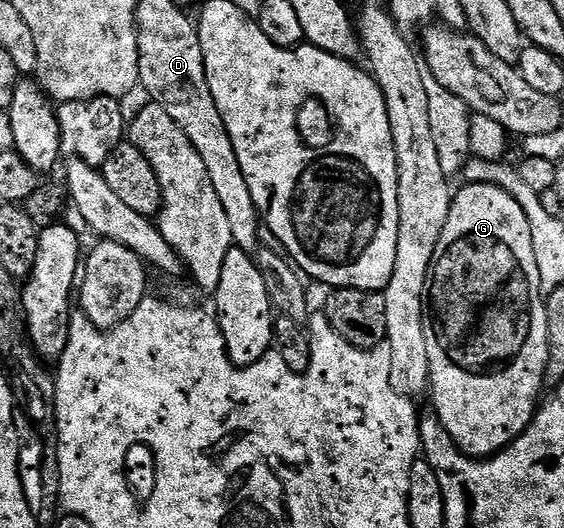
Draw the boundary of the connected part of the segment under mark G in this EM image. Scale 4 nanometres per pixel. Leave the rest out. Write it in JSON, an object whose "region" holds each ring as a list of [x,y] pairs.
{"region":[[[466,184],[457,189],[450,201],[448,222],[444,226],[444,234],[440,234],[438,254],[434,257],[434,266],[428,281],[428,307],[424,322],[424,338],[428,342],[428,366],[430,367],[429,395],[434,395],[433,411],[438,421],[448,430],[452,442],[465,456],[489,458],[502,452],[520,434],[524,434],[527,426],[534,421],[534,414],[540,407],[546,383],[546,367],[548,366],[548,314],[546,313],[546,296],[540,282],[540,270],[536,270],[536,254],[532,250],[532,230],[520,202],[512,198],[504,190],[491,184]]]}

